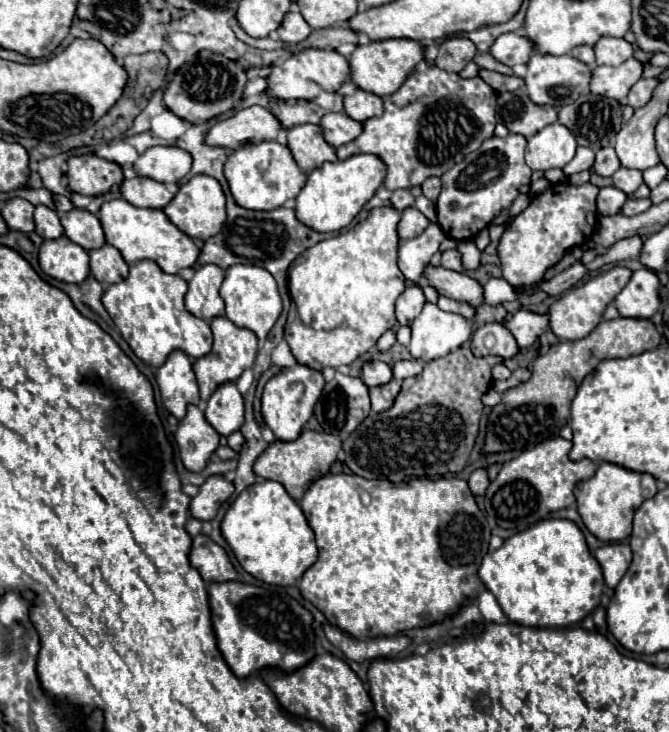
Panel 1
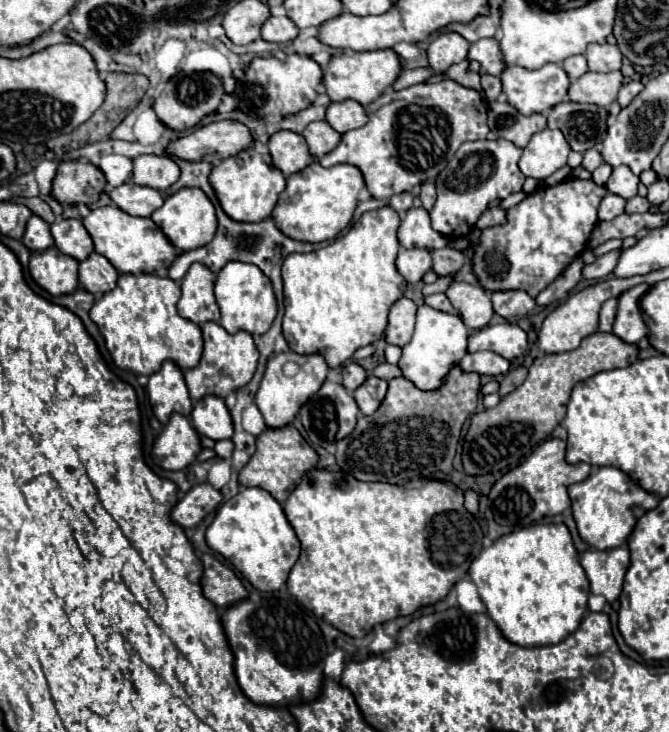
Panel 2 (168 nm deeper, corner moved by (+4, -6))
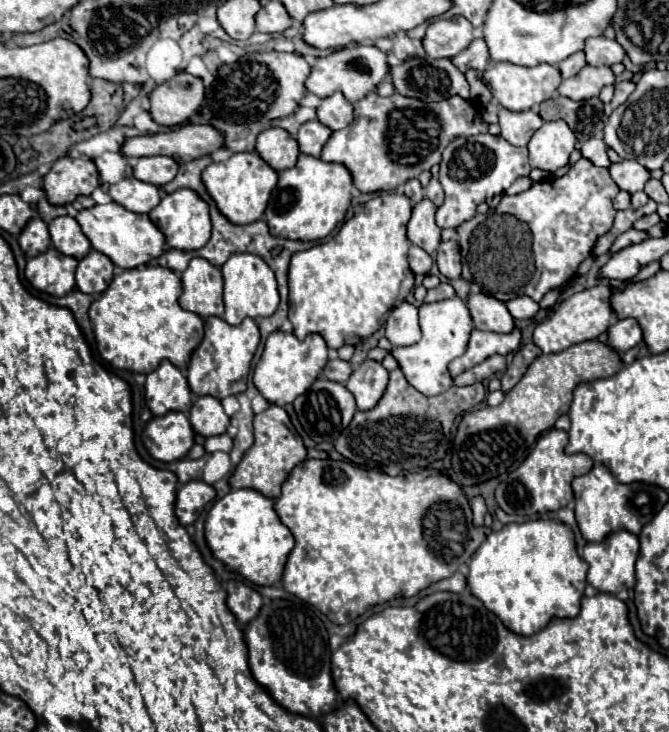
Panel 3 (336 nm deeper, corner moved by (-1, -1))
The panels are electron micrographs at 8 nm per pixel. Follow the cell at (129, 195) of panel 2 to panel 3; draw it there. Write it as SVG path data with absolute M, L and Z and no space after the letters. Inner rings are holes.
M126 177L116 185L110 185L110 197L134 213L150 213L162 199L162 191L152 185L144 183L136 177Z

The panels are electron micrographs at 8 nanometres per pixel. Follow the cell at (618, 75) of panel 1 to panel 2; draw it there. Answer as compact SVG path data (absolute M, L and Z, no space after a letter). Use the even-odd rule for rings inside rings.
M585 72L581 78L573 80L569 84L569 100L581 102L581 104L597 104L597 106L609 106L617 100L617 92L623 84L623 74L617 72Z

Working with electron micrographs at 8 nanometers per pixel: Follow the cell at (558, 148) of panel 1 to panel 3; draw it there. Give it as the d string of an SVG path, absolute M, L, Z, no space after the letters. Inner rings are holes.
M548 121L532 135L528 143L530 167L554 173L568 163L574 145L576 137L566 121Z

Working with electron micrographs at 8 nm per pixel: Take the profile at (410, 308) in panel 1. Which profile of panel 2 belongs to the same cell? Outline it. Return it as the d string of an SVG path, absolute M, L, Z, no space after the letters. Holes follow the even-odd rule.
M399 298L391 310L389 310L389 324L385 330L385 340L387 344L395 344L399 348L403 348L405 344L409 344L411 336L413 336L413 326L415 326L415 302L409 298Z

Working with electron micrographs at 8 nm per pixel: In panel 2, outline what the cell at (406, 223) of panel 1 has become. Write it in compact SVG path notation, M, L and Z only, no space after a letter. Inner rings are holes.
M411 208L401 222L399 242L403 248L445 248L449 238L435 232L425 208Z

